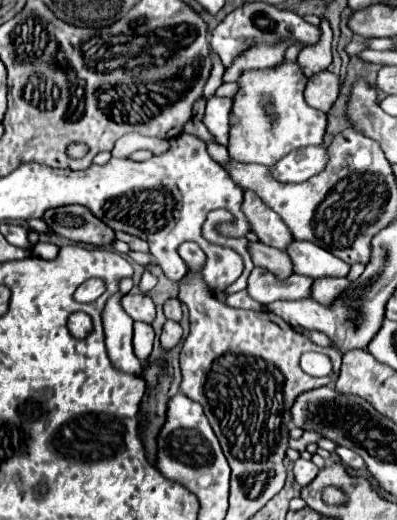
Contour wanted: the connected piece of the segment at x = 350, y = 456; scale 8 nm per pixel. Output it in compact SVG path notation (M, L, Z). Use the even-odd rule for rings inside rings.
M338 446L336 448L336 454L340 456L340 460L342 460L342 464L344 466L348 466L348 468L354 468L354 470L358 470L358 468L362 468L364 466L364 460L354 452L354 450L350 450L350 448L344 448L344 446Z

